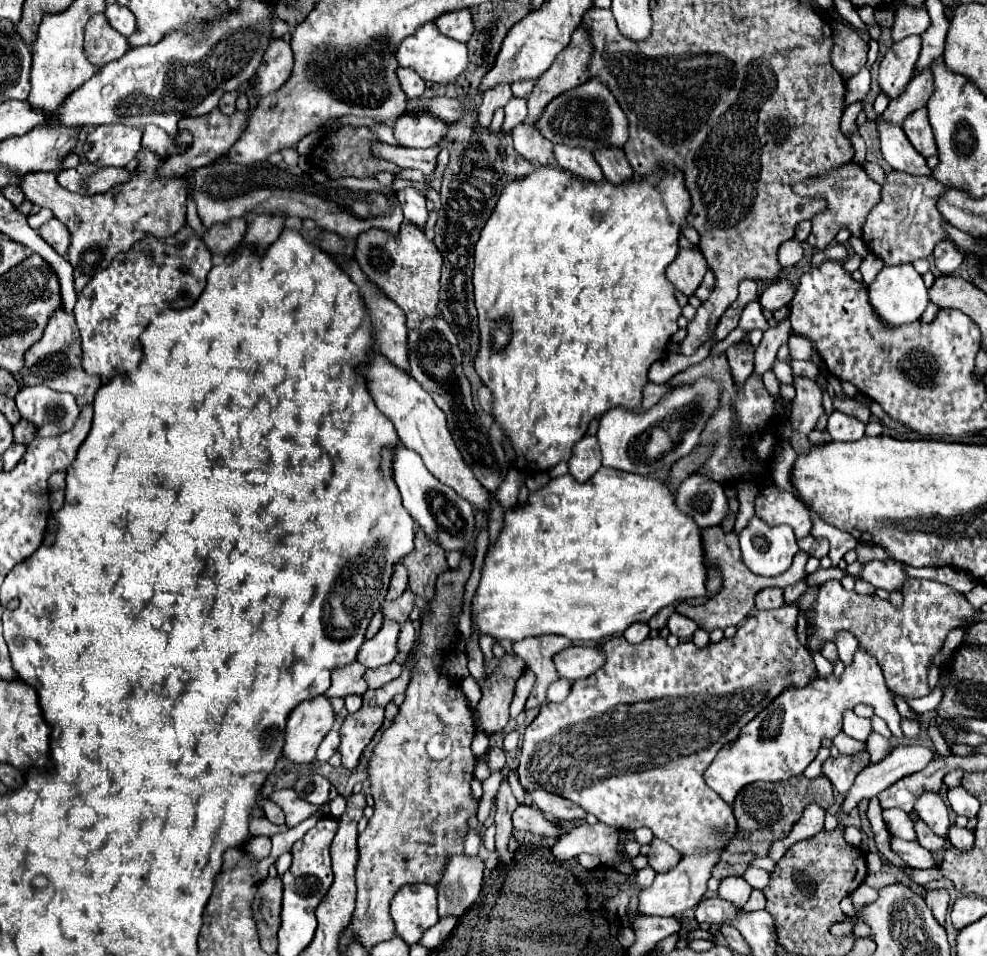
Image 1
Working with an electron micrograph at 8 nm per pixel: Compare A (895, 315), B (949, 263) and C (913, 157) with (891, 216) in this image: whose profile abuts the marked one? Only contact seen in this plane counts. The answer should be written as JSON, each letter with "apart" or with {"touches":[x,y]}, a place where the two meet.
{"A":{"touches":[898,264]},"B":{"touches":[938,243]},"C":{"touches":[910,174]}}

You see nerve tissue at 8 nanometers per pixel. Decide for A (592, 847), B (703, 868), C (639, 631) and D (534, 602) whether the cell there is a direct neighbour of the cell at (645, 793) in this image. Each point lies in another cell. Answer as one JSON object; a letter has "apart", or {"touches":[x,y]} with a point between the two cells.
{"A":{"touches":[610,826]},"B":{"touches":[702,854]},"C":{"touches":[633,643]},"D":{"touches":[610,637]}}

